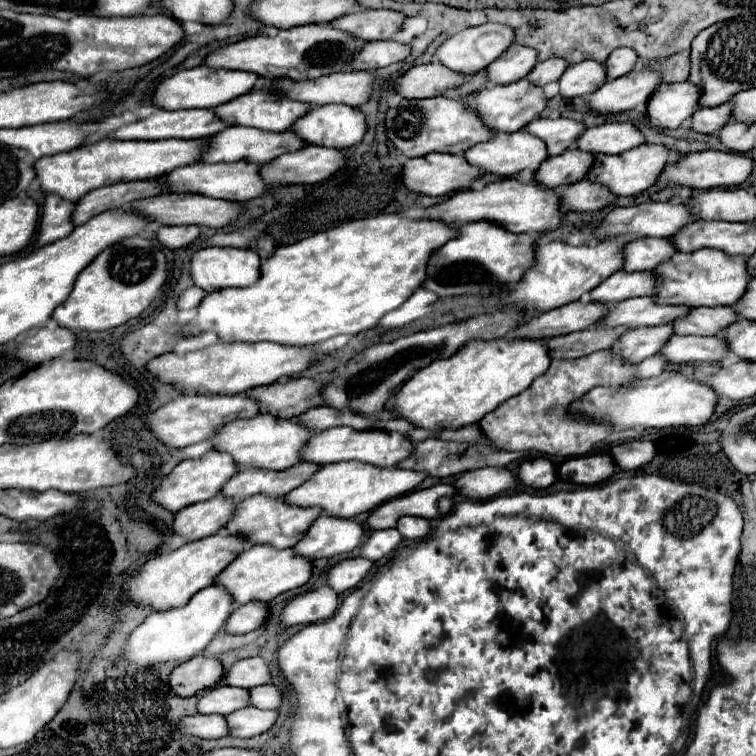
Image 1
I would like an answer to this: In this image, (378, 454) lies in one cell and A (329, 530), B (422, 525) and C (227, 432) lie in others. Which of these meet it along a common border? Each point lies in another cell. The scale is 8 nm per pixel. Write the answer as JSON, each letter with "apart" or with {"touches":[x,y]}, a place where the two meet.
{"A":"apart","B":"apart","C":{"touches":[302,447]}}

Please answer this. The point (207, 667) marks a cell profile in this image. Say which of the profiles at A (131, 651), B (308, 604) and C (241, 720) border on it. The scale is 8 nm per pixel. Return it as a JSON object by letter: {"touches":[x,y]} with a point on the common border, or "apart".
{"A":{"touches":[189,659]},"B":"apart","C":"apart"}

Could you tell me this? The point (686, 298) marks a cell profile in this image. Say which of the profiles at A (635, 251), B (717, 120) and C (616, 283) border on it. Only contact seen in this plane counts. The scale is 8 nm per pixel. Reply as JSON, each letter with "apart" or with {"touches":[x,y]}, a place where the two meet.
{"A":{"touches":[663,261]},"B":"apart","C":{"touches":[658,283]}}

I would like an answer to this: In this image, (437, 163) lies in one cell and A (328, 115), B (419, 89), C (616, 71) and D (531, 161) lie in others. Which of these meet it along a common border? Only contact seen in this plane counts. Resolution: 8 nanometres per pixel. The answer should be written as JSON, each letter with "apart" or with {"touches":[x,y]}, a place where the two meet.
{"A":"apart","B":"apart","C":"apart","D":{"touches":[471,164]}}

